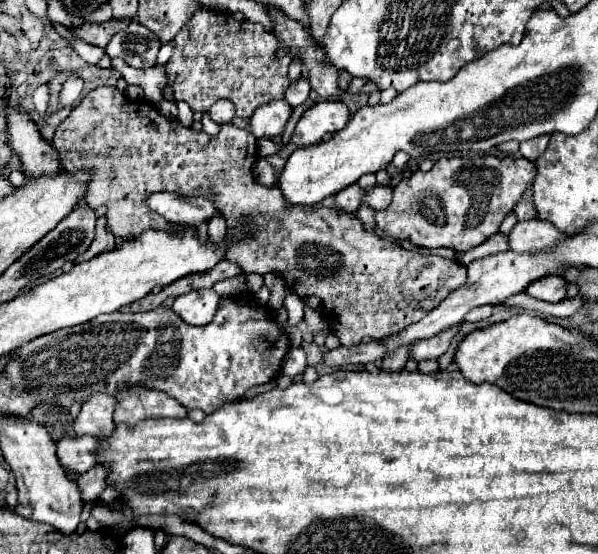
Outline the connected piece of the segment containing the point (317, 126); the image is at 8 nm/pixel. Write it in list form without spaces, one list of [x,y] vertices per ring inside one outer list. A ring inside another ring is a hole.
[[[321,100],[313,104],[295,126],[291,142],[297,146],[317,144],[323,134],[339,132],[349,122],[349,108],[337,100]]]

